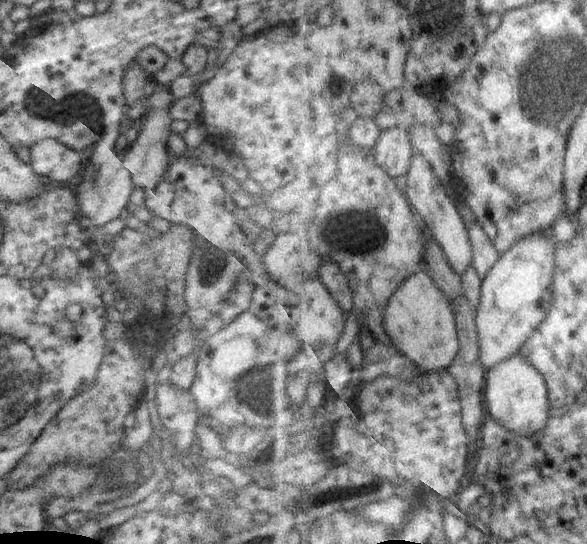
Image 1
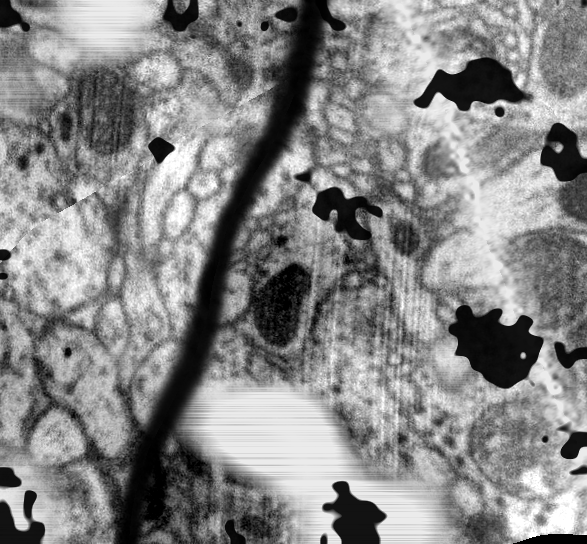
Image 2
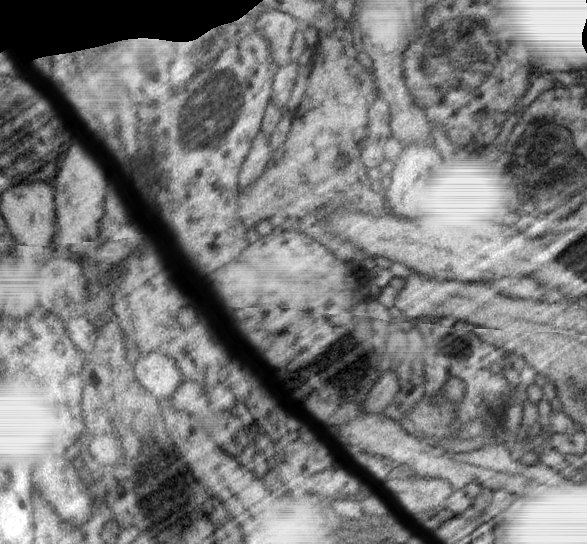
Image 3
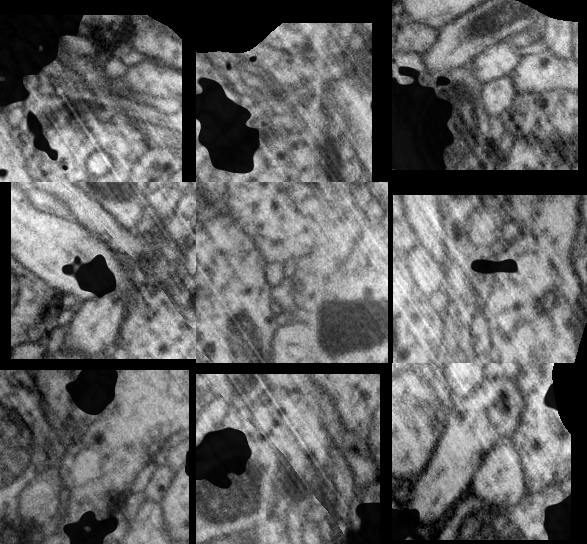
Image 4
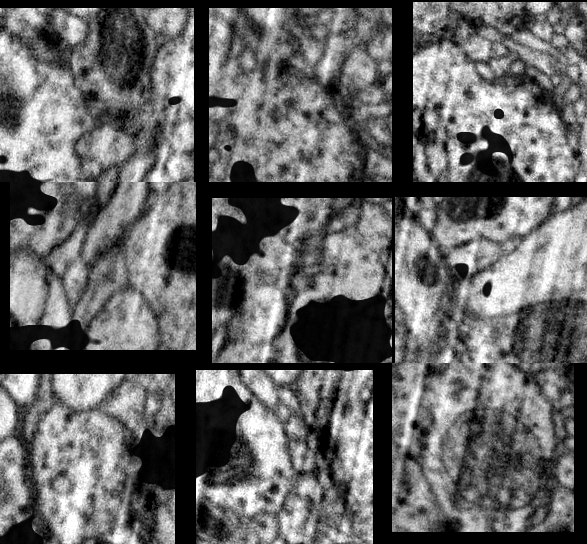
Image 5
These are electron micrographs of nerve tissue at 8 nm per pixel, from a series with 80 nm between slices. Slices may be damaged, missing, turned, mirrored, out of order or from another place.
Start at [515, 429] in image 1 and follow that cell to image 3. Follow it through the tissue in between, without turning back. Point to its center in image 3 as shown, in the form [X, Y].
[27, 206]

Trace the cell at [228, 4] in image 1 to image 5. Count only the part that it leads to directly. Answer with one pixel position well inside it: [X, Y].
[361, 69]

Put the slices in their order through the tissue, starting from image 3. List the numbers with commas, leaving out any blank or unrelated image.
3, 4, 2, 5, 1

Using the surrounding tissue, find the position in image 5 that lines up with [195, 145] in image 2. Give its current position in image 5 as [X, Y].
[168, 125]

